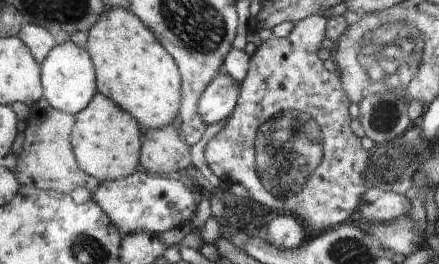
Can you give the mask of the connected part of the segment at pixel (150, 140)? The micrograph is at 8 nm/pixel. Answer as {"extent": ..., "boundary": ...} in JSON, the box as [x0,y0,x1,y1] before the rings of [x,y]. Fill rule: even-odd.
{"extent":[142,126,190,173],"boundary":[[[174,126],[146,130],[143,145],[142,169],[150,173],[180,171],[190,165],[190,146]]]}

